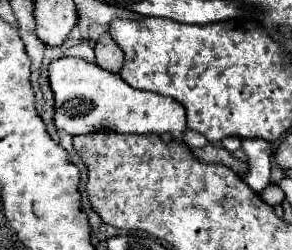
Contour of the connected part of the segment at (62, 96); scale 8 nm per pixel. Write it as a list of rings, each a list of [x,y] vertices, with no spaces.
[[[67,58],[65,76],[63,80],[57,80],[57,88],[51,90],[55,96],[53,124],[57,130],[63,130],[71,136],[95,130],[117,130],[123,134],[171,132],[175,141],[183,142],[183,130],[187,128],[187,120],[185,120],[185,108],[177,100],[155,92],[143,92],[131,88],[127,82],[123,82],[121,76],[107,72],[97,64],[79,60],[77,66],[75,60]]]

